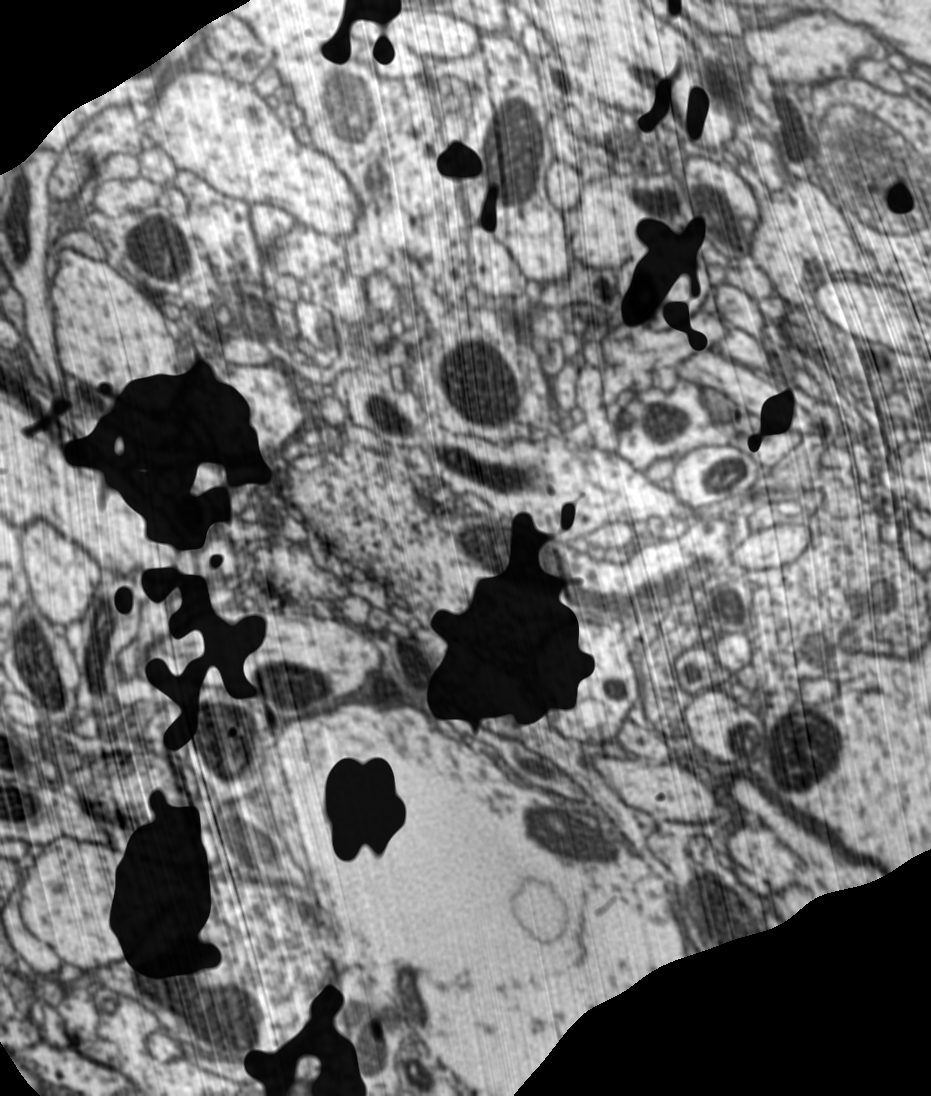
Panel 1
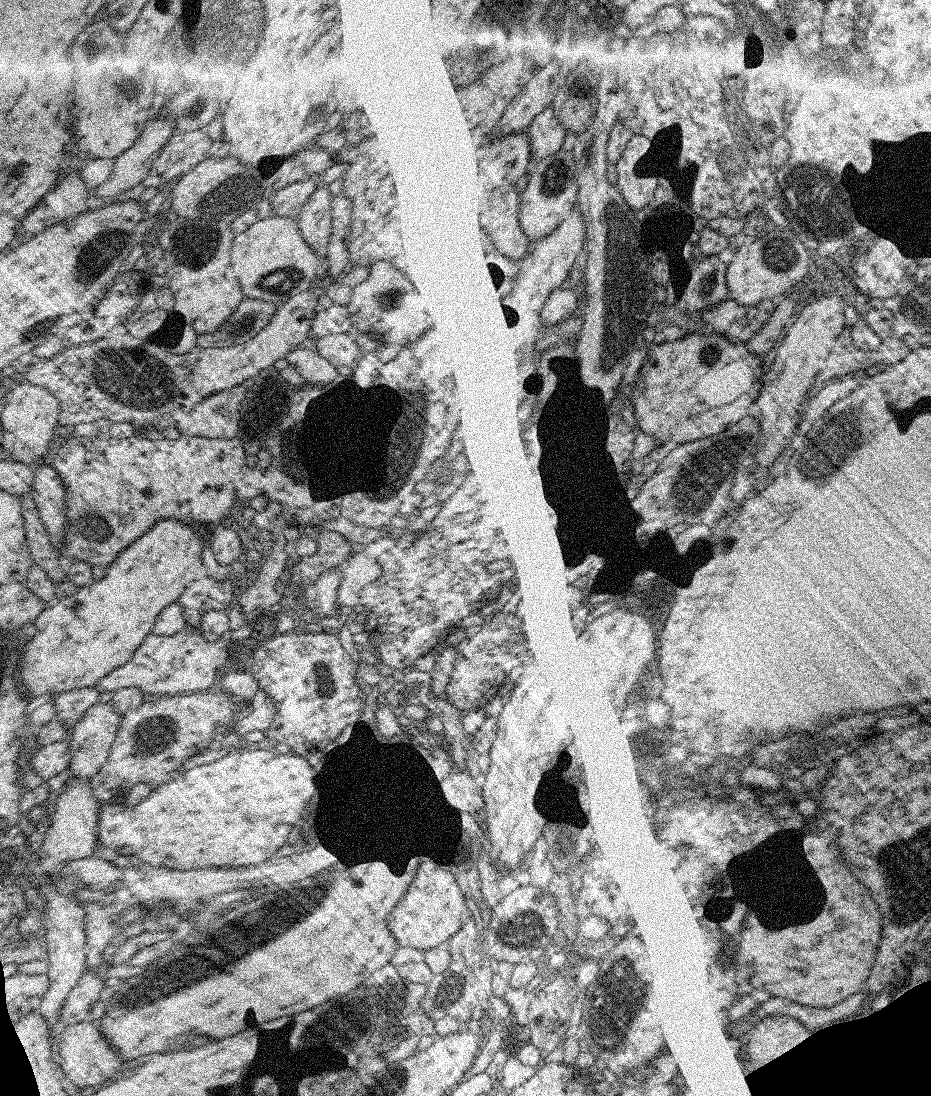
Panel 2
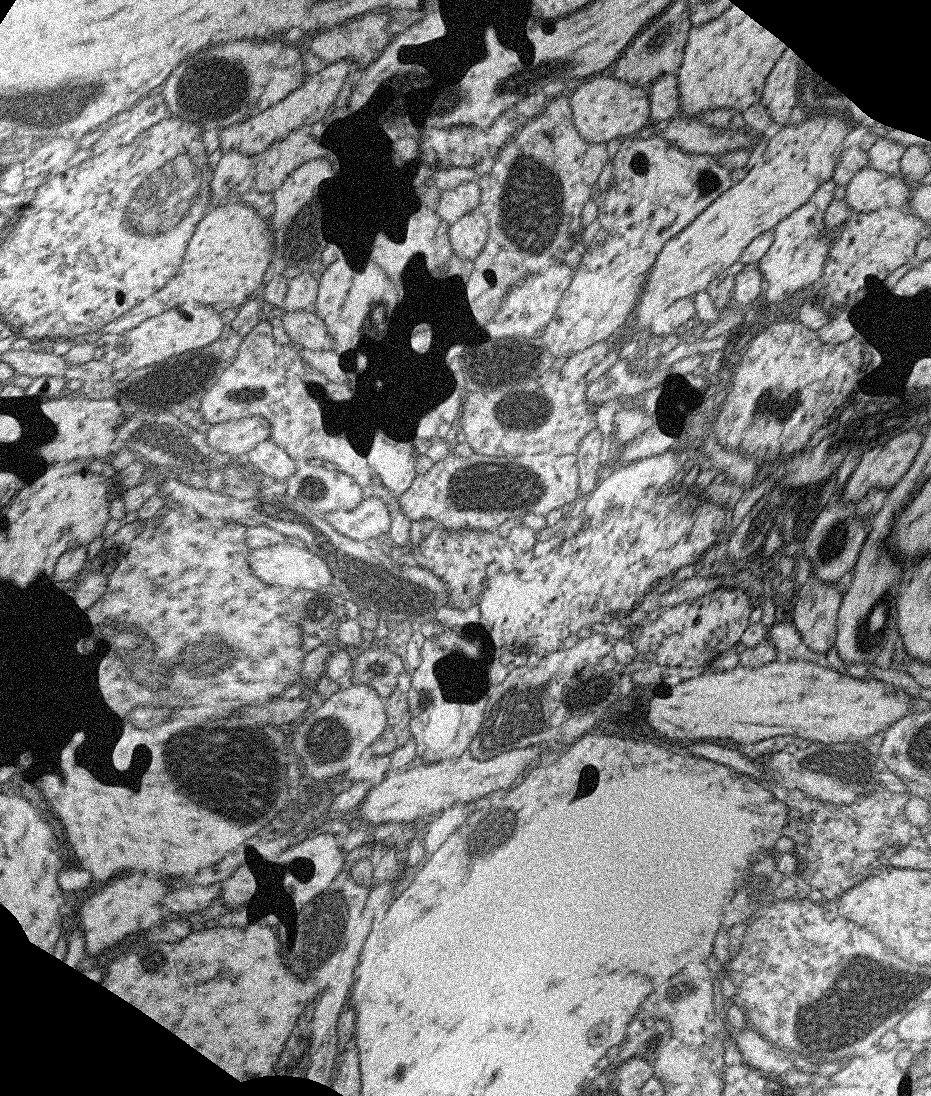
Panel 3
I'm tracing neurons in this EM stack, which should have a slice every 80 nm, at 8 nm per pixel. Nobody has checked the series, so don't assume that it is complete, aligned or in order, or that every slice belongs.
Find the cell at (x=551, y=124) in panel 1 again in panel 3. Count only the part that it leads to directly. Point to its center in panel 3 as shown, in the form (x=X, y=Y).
(x=454, y=203)

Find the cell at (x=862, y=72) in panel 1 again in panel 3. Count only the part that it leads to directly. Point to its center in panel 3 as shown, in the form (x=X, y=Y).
(x=147, y=112)

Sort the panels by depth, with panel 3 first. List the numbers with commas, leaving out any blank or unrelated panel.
3, 2, 1

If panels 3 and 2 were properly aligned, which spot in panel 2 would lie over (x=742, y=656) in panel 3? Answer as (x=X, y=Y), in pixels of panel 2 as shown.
(x=491, y=714)

